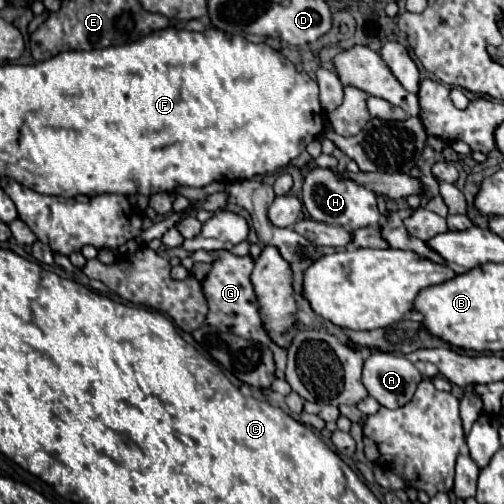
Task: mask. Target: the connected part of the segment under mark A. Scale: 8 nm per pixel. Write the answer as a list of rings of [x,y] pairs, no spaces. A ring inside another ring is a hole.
[[[372,353],[364,361],[362,383],[382,407],[398,409],[406,405],[420,381],[420,371],[402,355]]]

